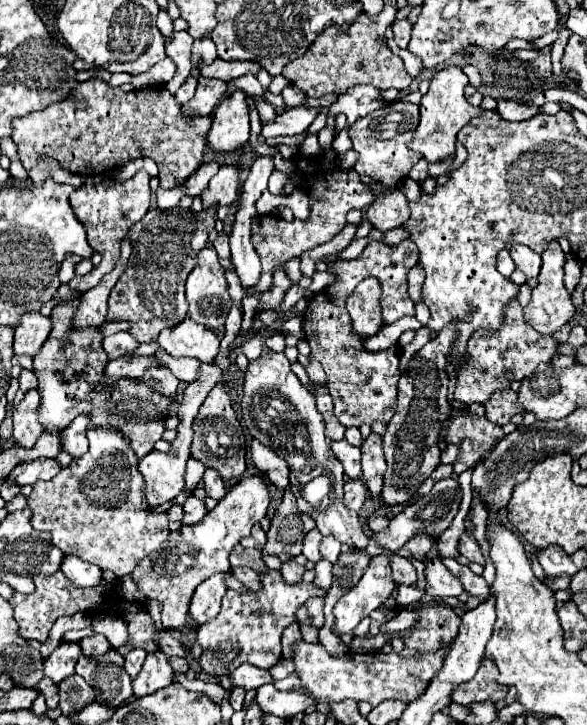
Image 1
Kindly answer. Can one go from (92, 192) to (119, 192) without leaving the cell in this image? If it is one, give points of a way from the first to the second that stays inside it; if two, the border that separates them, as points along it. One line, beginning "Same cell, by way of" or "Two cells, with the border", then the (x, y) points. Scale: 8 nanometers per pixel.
Same cell, by way of (94, 196)

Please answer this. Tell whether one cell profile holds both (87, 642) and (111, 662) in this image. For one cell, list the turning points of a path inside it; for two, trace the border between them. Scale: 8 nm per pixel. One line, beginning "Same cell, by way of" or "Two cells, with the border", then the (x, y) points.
Two cells, with the border (82, 655), (85, 658), (96, 658), (105, 655), (111, 648)

